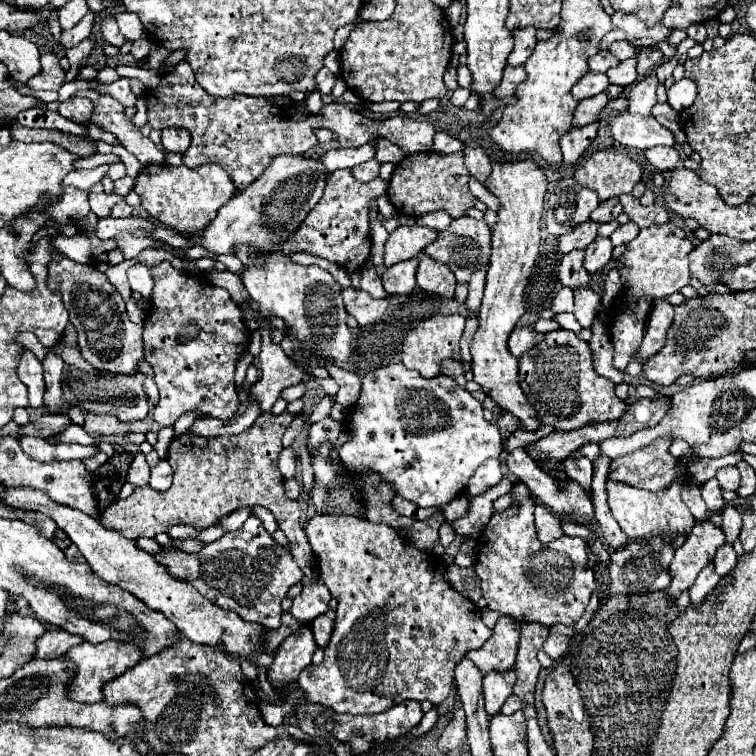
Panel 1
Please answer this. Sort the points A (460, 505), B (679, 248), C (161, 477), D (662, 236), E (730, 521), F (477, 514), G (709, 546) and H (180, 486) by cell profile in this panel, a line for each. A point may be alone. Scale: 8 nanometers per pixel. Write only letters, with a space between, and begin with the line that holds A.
A
B D
C
E
F
G
H

